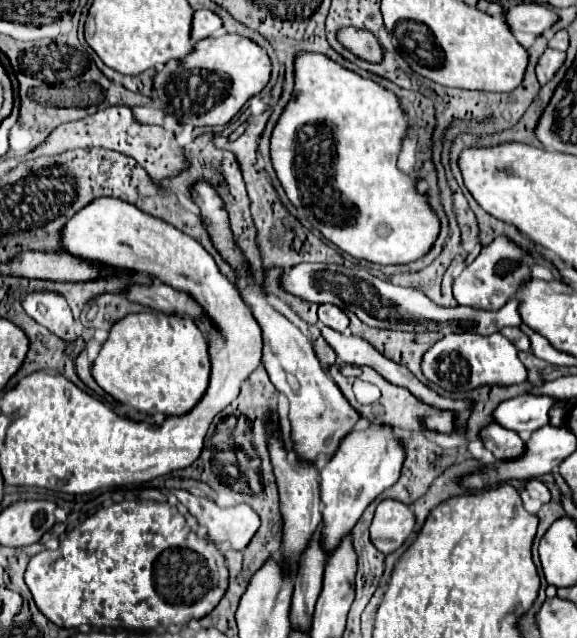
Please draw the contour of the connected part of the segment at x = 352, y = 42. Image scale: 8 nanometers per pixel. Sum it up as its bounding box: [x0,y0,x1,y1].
[337,26,385,64]

